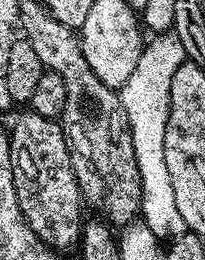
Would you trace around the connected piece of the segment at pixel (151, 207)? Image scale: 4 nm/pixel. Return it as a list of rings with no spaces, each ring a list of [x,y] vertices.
[[[176,33],[155,35],[138,56],[138,64],[134,64],[130,80],[126,80],[126,84],[118,90],[122,108],[126,112],[134,144],[134,160],[140,177],[142,200],[139,217],[144,226],[150,228],[150,232],[154,232],[154,236],[161,240],[171,240],[189,233],[186,220],[182,220],[182,212],[178,212],[178,204],[174,204],[174,184],[170,184],[170,172],[166,168],[164,151],[166,120],[170,112],[170,80],[174,80],[174,72],[178,72],[185,60],[184,45]]]

